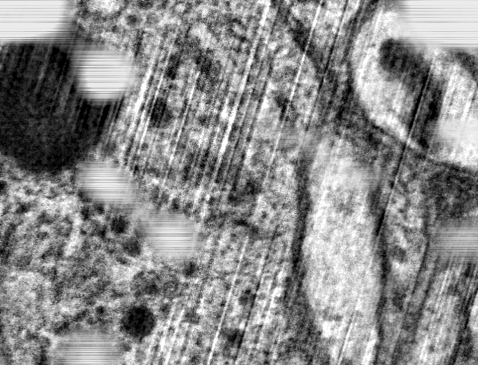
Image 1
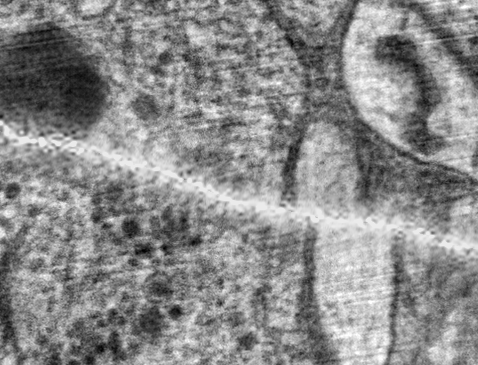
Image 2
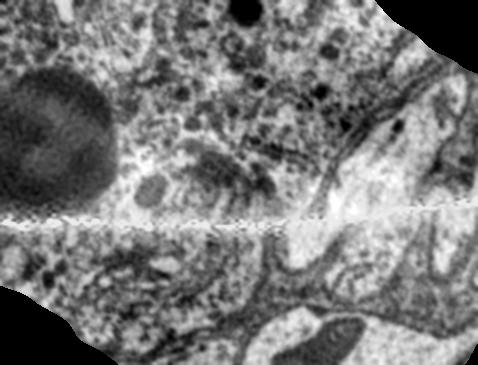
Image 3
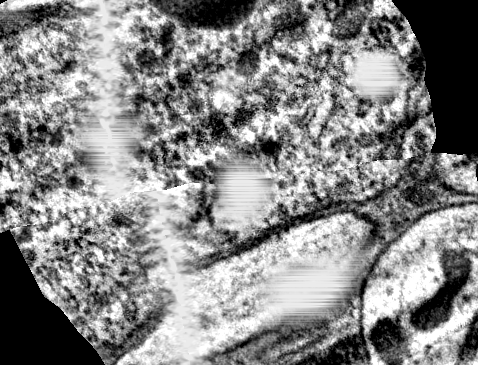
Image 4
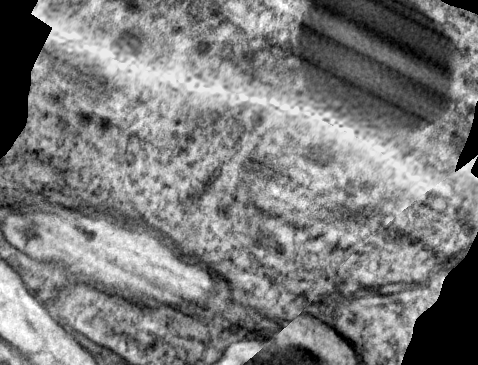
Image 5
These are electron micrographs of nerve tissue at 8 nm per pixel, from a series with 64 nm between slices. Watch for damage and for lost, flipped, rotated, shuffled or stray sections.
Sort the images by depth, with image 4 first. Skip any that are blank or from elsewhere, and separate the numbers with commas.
4, 2, 1, 3, 5

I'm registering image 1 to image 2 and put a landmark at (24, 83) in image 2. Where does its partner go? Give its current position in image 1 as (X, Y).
(36, 85)

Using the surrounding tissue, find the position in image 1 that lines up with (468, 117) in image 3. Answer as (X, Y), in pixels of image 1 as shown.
(382, 359)

